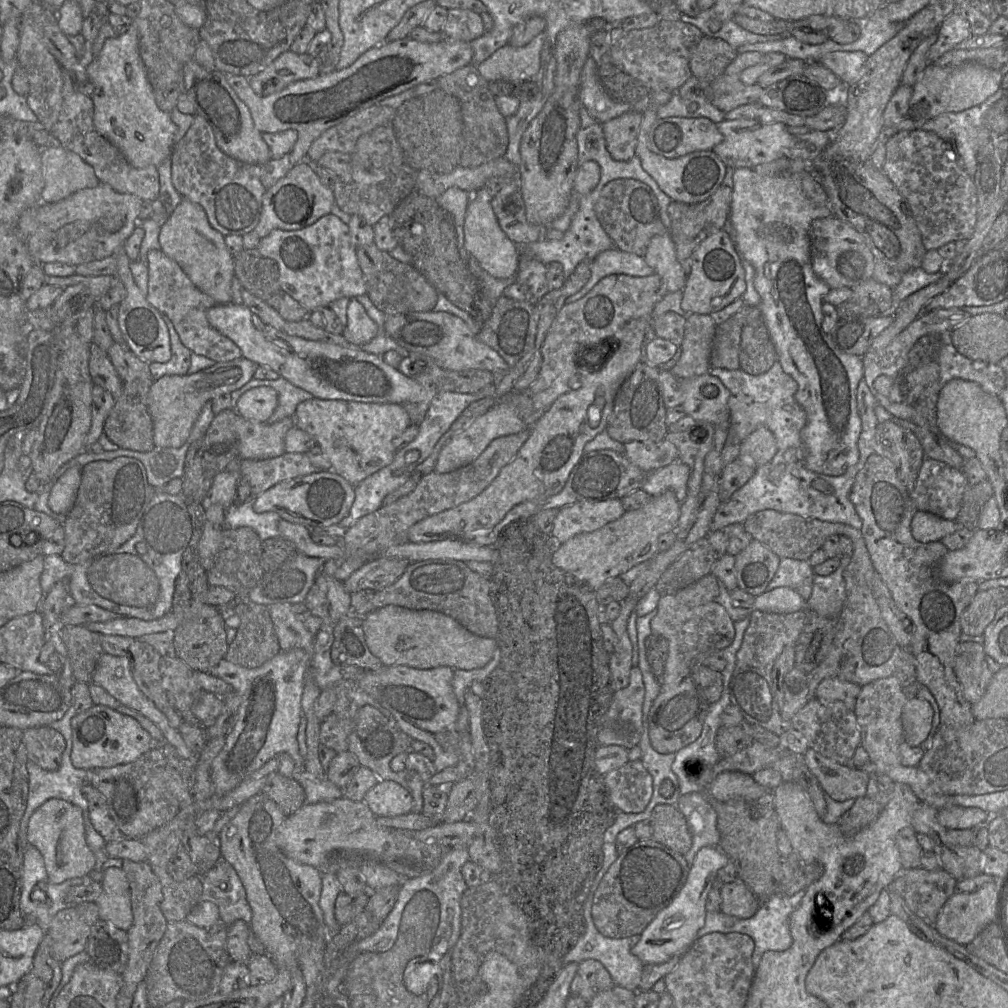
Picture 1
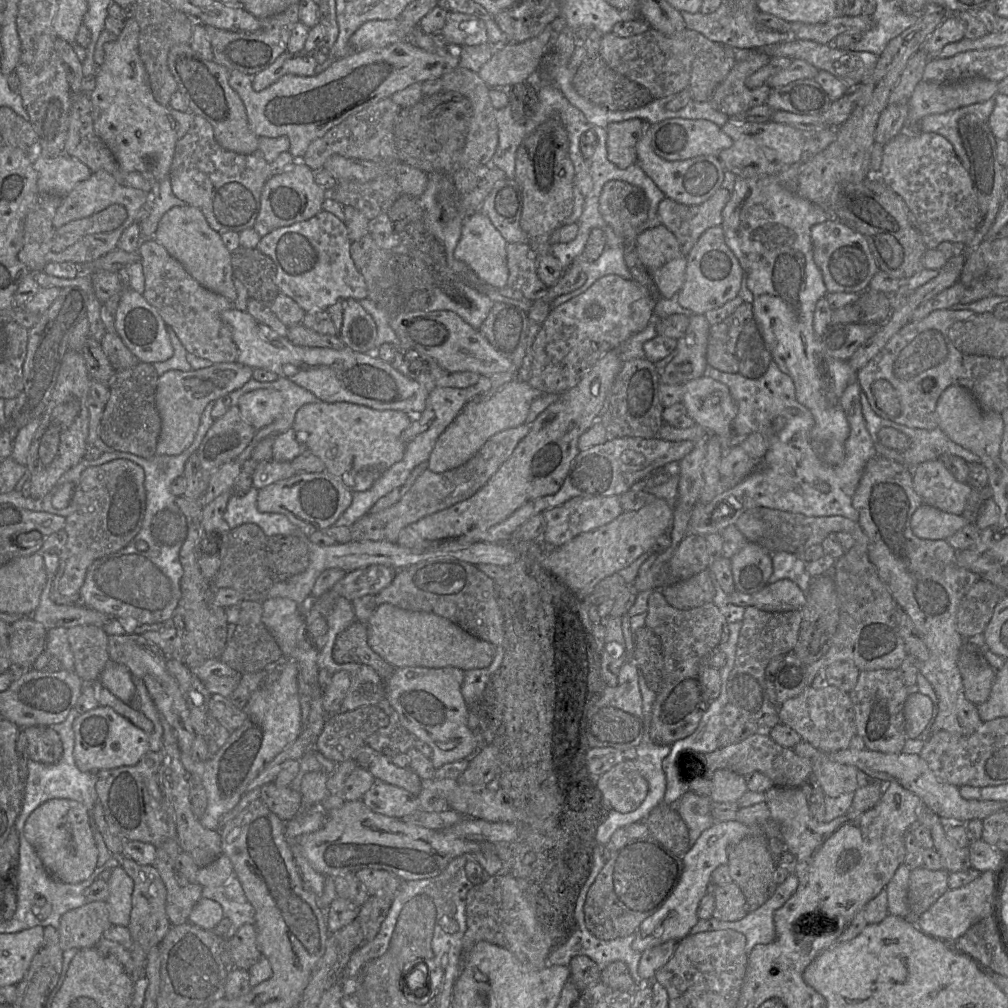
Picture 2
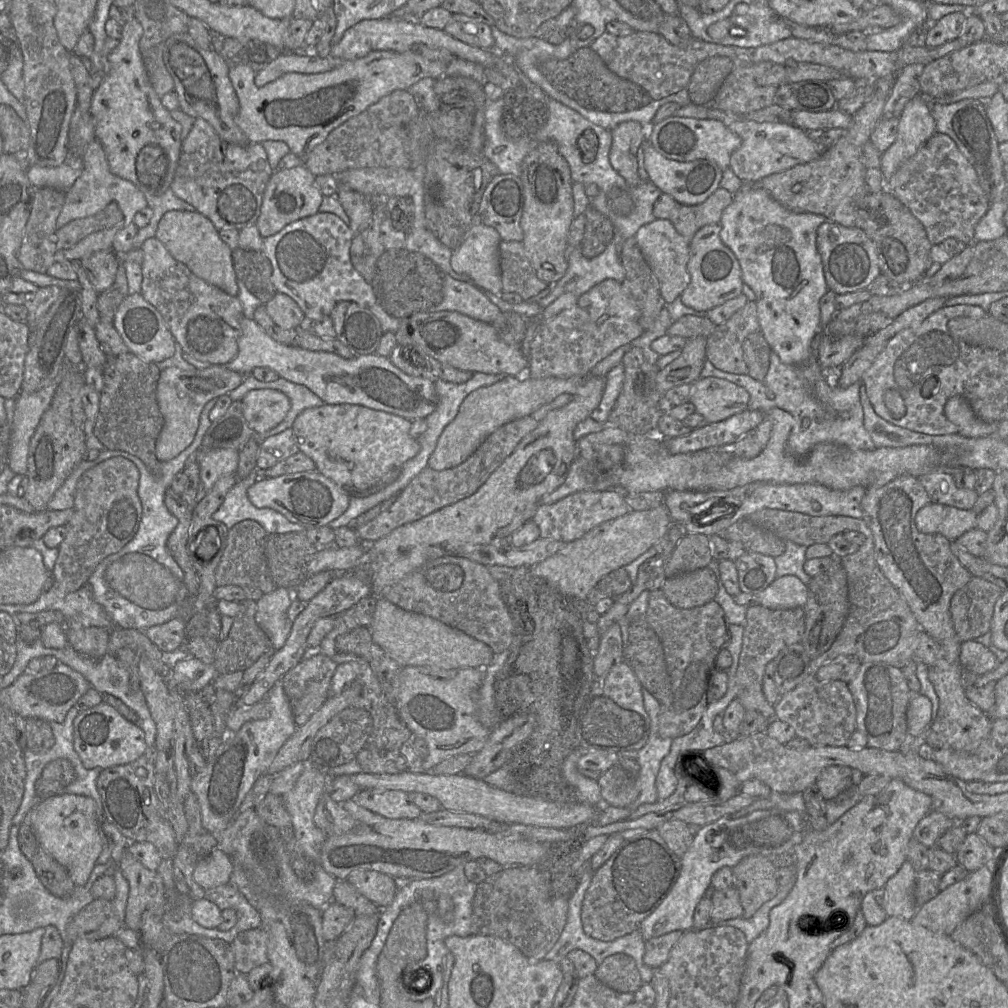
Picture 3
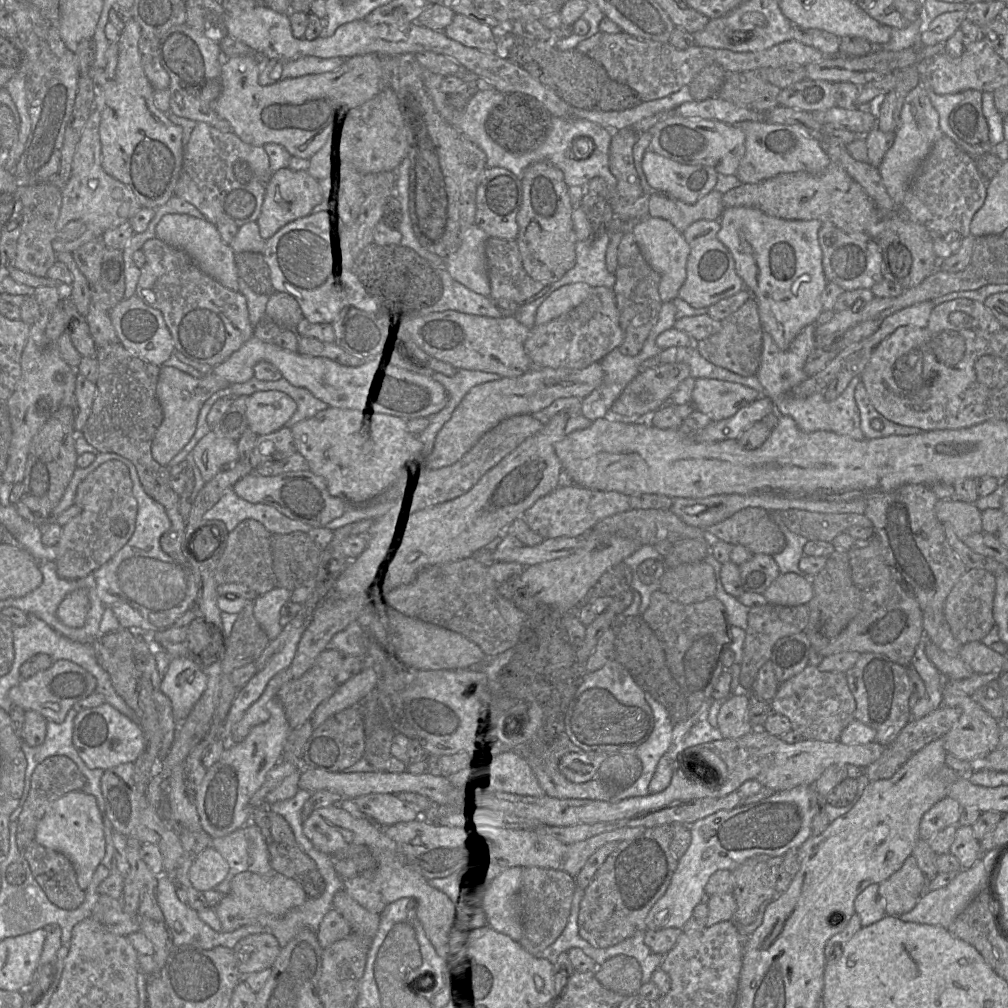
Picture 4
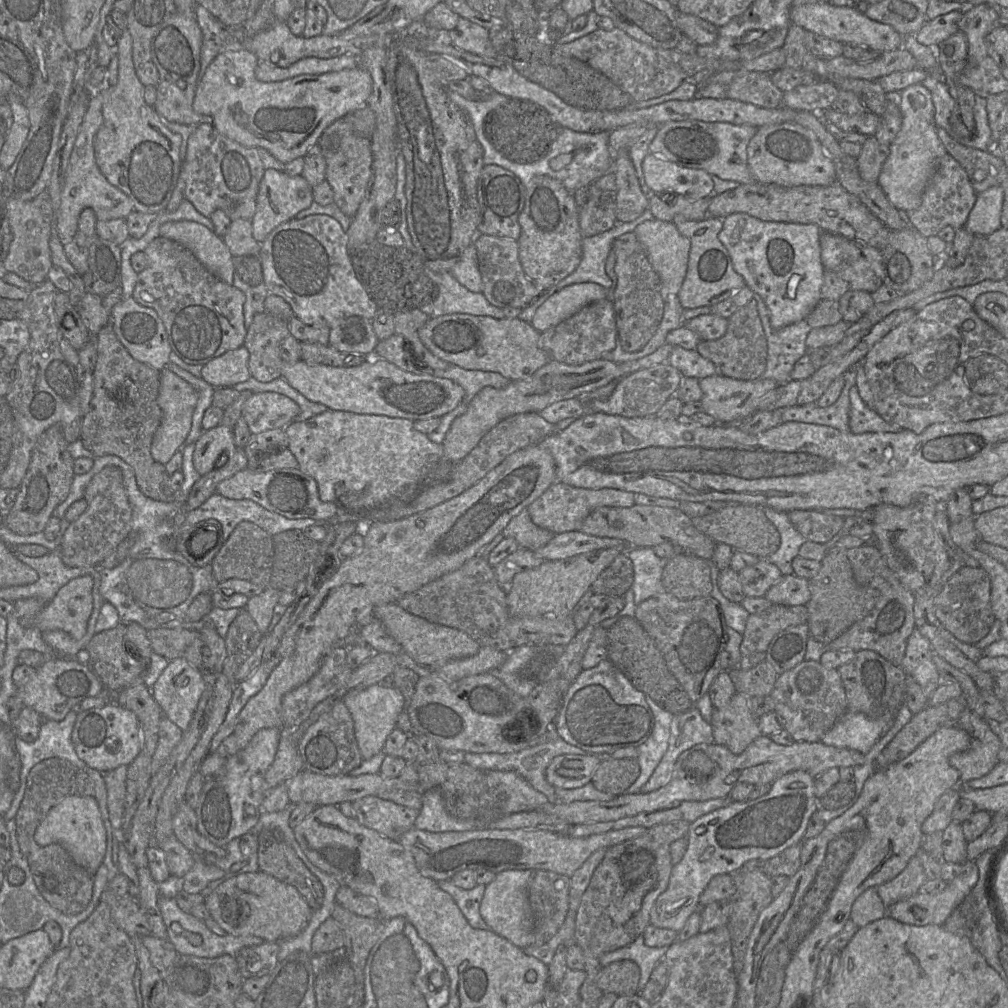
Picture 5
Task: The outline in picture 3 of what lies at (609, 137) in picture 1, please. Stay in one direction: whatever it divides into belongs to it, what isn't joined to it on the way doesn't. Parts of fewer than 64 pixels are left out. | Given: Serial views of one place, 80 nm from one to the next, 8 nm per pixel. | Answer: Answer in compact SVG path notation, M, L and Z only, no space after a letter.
M636 121L620 123L611 130L609 161L612 168L624 178L628 186L636 186L641 180L638 175L637 152L647 140L647 127Z

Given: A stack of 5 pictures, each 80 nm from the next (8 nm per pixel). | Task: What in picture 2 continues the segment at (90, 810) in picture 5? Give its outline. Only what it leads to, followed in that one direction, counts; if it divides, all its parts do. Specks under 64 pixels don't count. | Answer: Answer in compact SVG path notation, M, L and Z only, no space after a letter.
M50 799L39 805L27 818L24 838L32 845L49 875L62 883L80 883L96 868L98 849L89 821L89 811L80 802Z

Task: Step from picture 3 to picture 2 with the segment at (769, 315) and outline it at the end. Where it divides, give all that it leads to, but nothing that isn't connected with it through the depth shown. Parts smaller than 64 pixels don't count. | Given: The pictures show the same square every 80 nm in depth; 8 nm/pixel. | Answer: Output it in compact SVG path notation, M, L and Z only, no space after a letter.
M803 161L794 163L788 166L787 168L781 170L780 172L772 175L759 175L751 178L737 177L730 200L728 201L728 203L726 204L722 211L721 227L724 233L725 242L738 259L744 271L744 274L746 275L747 287L754 295L753 301L754 311L759 322L759 325L761 327L762 333L764 335L764 338L768 344L768 347L773 353L773 356L777 361L778 365L780 366L780 368L784 372L791 375L792 378L794 379L797 390L797 398L799 402L805 405L811 411L814 417L815 424L810 432L813 447L819 458L825 464L829 466L837 466L843 463L843 461L845 460L846 457L845 442L850 434L850 426L846 414L840 404L840 398L845 389L847 388L847 386L857 379L857 372L851 368L848 361L835 359L832 356L830 356L824 344L822 343L821 338L814 331L813 320L816 304L819 299L821 299L828 293L828 291L824 284L822 274L813 259L811 228L816 224L823 223L828 219L834 218L831 218L829 213L826 213L818 205L797 195L796 183L802 163Z

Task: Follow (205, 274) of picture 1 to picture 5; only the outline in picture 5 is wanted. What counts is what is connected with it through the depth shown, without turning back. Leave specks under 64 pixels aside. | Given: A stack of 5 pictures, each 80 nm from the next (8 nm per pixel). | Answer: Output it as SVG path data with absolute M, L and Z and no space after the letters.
M189 220L161 225L160 236L181 243L218 279L233 285L233 256L223 238L206 226Z

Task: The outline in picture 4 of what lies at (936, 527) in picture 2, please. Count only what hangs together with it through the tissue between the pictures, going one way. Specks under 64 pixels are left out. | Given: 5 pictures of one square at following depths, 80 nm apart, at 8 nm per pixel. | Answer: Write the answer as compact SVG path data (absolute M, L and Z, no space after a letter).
M938 500L935 505L935 513L938 520L944 524L952 525L960 540L981 532L982 512L975 503L968 503L958 500Z

